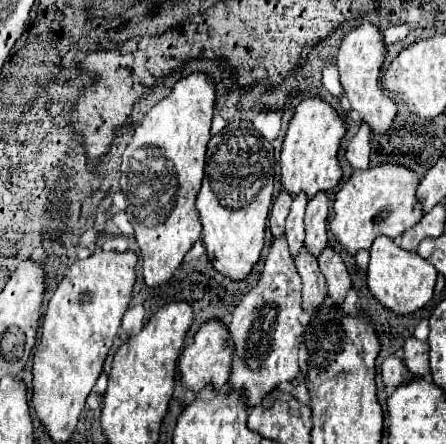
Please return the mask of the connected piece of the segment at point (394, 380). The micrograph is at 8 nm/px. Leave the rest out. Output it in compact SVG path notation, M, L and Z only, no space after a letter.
M389 355L383 365L381 365L381 375L383 375L383 383L385 387L397 387L403 381L409 379L409 371L403 365L403 359L399 355Z

